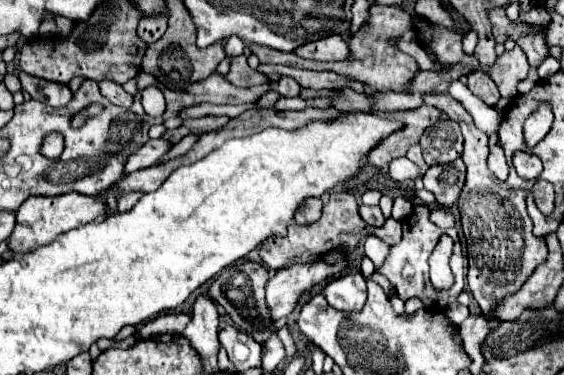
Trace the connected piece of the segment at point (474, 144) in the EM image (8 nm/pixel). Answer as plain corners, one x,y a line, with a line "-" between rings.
426,93
424,95
424,103
426,105
434,105
434,107
438,107
438,109
442,109
450,119
456,119
458,121
458,125
460,125
460,129
462,129
462,135
464,135
464,153
462,153
462,161
466,163
466,169
468,169
468,173
466,173
466,185
464,185
464,189
462,189
462,193
460,193
460,199
458,199
458,209
460,209
460,213
462,213
462,229
464,229
464,237
466,237
466,249
468,249
468,275
466,275
466,279
468,279
468,291
470,291
470,295
478,301
478,305
480,305
480,309
482,309
482,313
490,319
490,321
494,321
492,319
492,315
490,315
490,311
494,309
494,305
496,303
500,303
506,295
510,295
510,293
516,293
524,283
526,283
526,279
534,273
534,269
540,265
540,263
544,263
546,261
546,257
548,257
548,247
546,247
546,241
542,239
542,237
534,237
534,233
532,233
532,221
530,221
530,217
528,217
528,213
526,213
526,203
524,203
524,199
526,199
526,193
522,193
522,191
518,191
518,189
510,189
506,183
502,183
490,169
488,169
488,163
486,163
486,159
488,159
488,137
480,131
480,129
476,129
476,125
474,125
474,121
472,121
472,117
470,117
470,113
462,107
462,103
458,103
454,97
450,97
448,93

